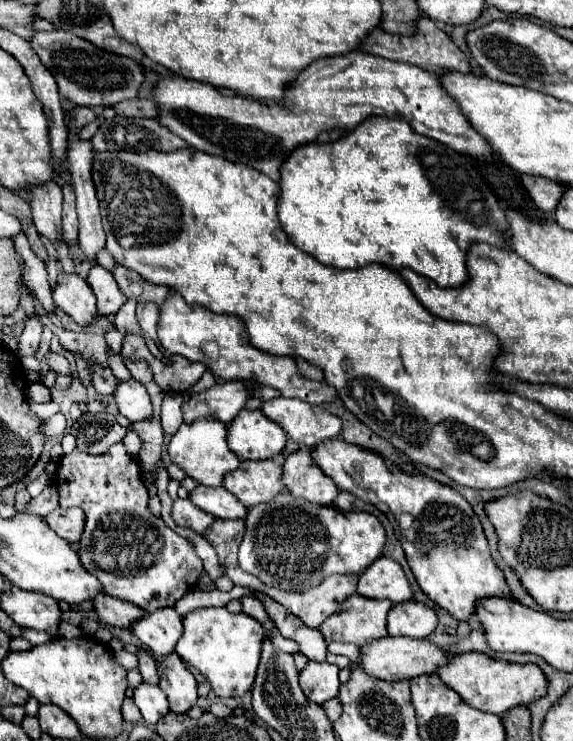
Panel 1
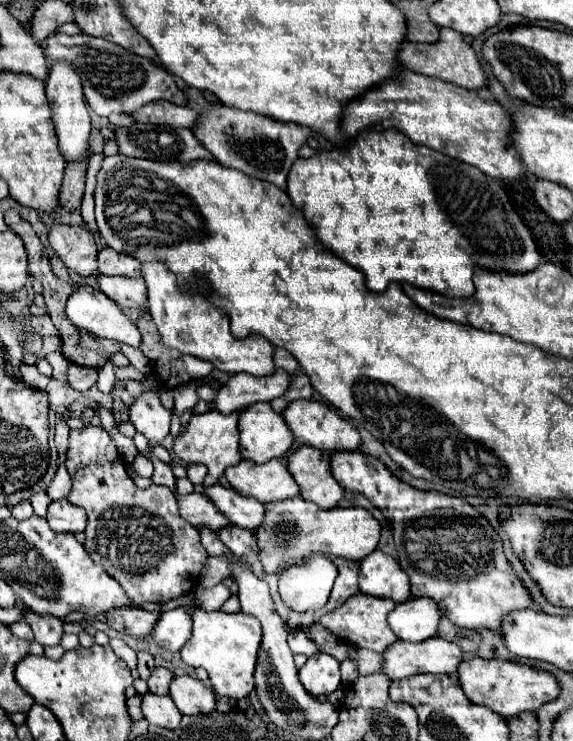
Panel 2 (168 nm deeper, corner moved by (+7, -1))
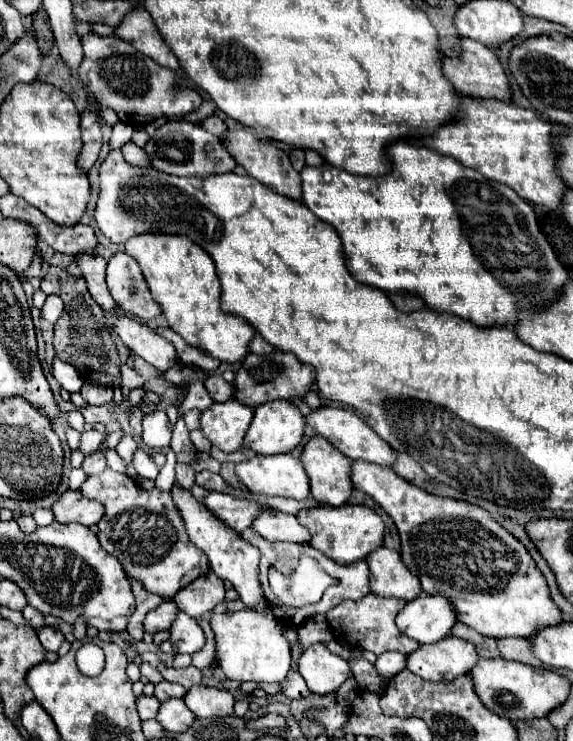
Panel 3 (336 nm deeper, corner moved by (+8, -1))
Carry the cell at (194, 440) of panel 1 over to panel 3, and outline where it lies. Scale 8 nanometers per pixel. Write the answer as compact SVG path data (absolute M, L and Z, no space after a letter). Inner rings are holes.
M229 399L225 403L213 403L201 413L201 431L205 437L225 453L233 453L243 445L243 435L253 419L253 409Z

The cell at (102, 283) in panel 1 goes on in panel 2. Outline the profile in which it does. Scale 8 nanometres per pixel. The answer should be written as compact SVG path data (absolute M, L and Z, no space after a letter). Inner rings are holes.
M98 273L96 283L106 297L110 297L116 305L120 305L124 309L146 305L146 283L144 283L144 279L108 277L108 275Z

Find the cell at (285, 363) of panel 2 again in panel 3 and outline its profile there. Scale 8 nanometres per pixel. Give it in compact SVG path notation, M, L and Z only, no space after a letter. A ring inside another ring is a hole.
M255 333L255 339L251 339L251 353L267 355L267 353L271 353L271 351L273 351L273 347L271 347L259 333Z

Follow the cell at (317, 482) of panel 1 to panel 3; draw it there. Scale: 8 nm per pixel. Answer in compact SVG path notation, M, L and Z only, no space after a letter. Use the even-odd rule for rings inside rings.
M315 435L303 449L301 461L311 479L311 495L333 507L345 505L351 497L351 459L335 451L327 439Z

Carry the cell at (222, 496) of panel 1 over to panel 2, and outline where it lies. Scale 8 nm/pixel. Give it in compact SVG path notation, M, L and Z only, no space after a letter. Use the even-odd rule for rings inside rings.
M214 485L214 487L204 489L204 495L208 499L212 499L212 503L216 503L216 507L220 507L220 513L232 525L254 531L260 527L260 523L264 519L264 503L260 503L256 499L242 497L230 487Z

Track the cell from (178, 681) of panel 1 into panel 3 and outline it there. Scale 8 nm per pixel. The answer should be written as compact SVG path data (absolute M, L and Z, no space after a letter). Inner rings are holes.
M191 687L189 693L185 695L185 703L197 717L235 715L235 711L233 711L235 697L225 689Z

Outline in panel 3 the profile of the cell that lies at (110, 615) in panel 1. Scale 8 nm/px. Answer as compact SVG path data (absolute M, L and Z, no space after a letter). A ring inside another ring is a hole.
M163 601L155 611L151 611L147 617L145 617L145 631L147 633L159 633L159 631L169 631L171 623L175 621L175 615L177 615L177 605L173 601Z

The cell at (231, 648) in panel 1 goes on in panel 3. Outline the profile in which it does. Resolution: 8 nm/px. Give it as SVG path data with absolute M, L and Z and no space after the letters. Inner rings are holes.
M237 611L213 615L211 627L215 633L215 659L219 667L233 681L257 681L257 683L275 683L285 681L291 663L289 641L283 635L283 625L275 619L273 613L255 613L255 611Z

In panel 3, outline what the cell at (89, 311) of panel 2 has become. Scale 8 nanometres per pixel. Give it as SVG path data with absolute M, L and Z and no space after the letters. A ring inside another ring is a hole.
M119 317L113 329L113 335L117 335L135 355L143 357L153 367L167 371L175 363L175 349L167 339L157 335L149 325L139 323L131 317Z

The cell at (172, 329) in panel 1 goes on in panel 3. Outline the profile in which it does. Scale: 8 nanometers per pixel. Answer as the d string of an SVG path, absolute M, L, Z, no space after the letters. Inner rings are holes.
M143 233L131 237L125 243L125 251L141 265L149 289L161 305L169 327L189 345L227 363L237 363L249 353L249 341L253 339L255 329L245 319L221 311L221 281L215 273L215 263L197 243L183 235Z

